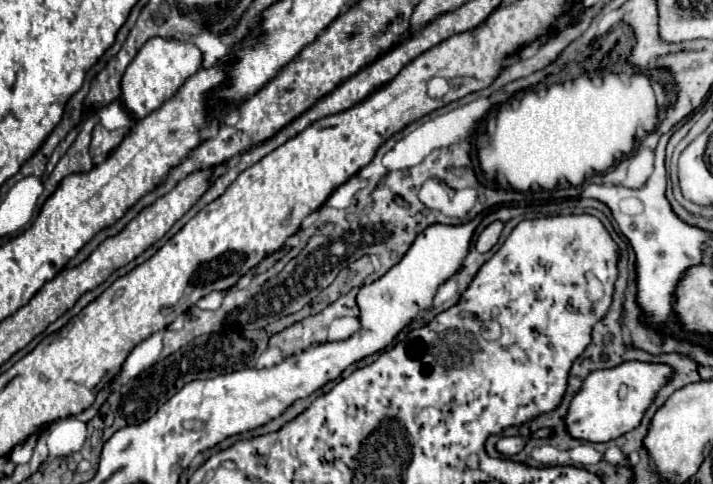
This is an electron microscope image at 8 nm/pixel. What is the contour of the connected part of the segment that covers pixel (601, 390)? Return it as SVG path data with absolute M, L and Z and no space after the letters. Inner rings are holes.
M626 360L614 368L592 372L582 390L574 396L568 408L566 426L570 436L588 442L610 442L634 428L638 428L644 412L654 402L658 390L670 382L674 370L668 364L648 364L640 360ZM620 386L628 388L628 394L620 398Z

